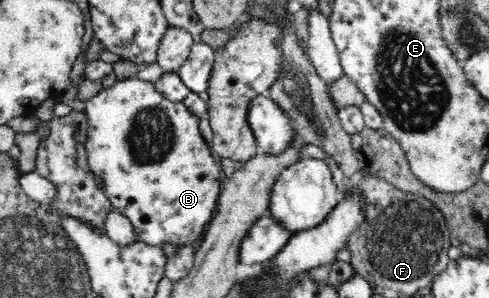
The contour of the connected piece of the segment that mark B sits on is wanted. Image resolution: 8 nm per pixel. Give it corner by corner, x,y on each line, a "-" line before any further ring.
129,77
124,80
117,81
115,85
109,89
102,89
89,101
84,102
84,112
87,115
88,134
87,140
84,144
88,156
88,165
91,172
94,172
95,177
99,180
99,183
106,194
106,197
111,202
112,208
117,208
119,213
123,213
125,217
129,218
129,221
133,224
136,233
136,239
147,243
147,245
160,247
167,243
178,245
189,245
199,239
203,228
212,222
214,213
218,206
220,184
224,177
221,170
220,162
216,162
212,156
210,148
207,147
201,132
199,132
199,119
187,111
187,107
183,105
183,102
171,102
169,99
165,99
151,82
145,82
137,79
136,77

